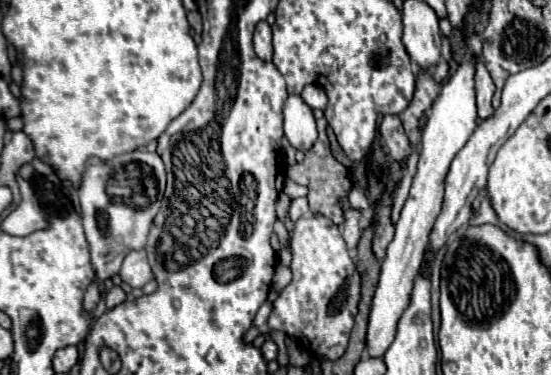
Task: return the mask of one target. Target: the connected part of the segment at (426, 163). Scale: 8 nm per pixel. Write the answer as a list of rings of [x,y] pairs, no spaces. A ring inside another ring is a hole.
[[[469,55],[467,61],[459,63],[457,71],[447,77],[441,85],[437,99],[433,101],[425,127],[421,131],[421,145],[419,145],[419,165],[413,177],[411,193],[405,201],[401,217],[395,225],[395,239],[387,247],[387,255],[381,261],[381,275],[375,289],[371,315],[369,315],[369,329],[367,329],[367,351],[373,357],[381,357],[391,341],[395,339],[395,329],[401,313],[409,305],[409,295],[413,289],[413,281],[419,273],[425,245],[429,239],[429,231],[439,215],[441,201],[443,201],[443,183],[449,171],[453,157],[463,149],[467,139],[477,127],[477,107],[475,107],[475,69],[477,57]]]

